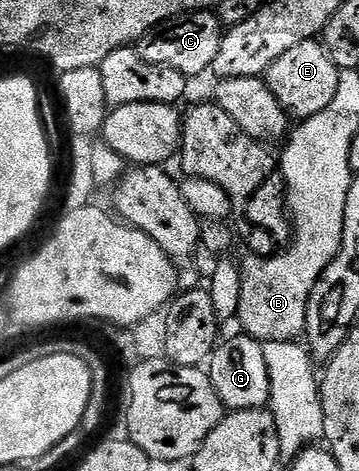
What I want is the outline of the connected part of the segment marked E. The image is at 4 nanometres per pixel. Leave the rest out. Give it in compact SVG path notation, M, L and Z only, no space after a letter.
M312 39L297 43L270 65L265 74L265 84L295 119L306 119L317 115L317 111L325 111L329 103L333 103L333 95L337 95L340 75L339 64L327 52L322 40Z

